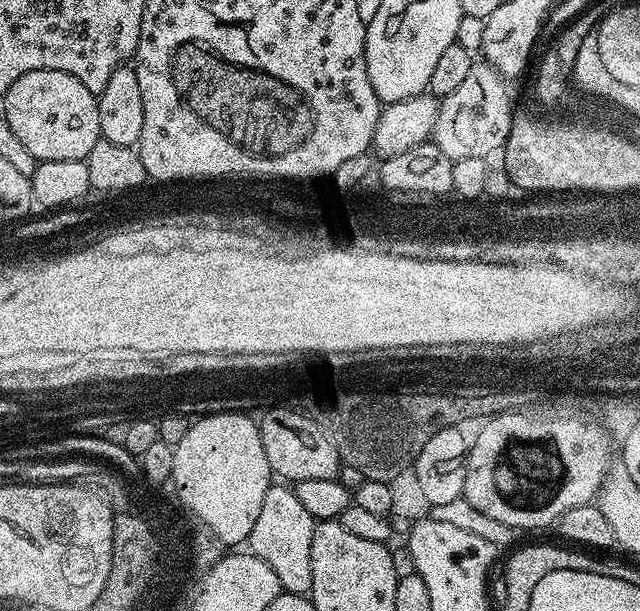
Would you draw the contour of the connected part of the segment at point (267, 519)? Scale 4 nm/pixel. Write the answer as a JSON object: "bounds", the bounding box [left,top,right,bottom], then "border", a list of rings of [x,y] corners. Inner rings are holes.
{"bounds":[246,485,317,595],"border":[[[273,485],[268,488],[258,521],[246,540],[251,554],[257,555],[278,577],[281,588],[290,595],[308,595],[314,581],[314,569],[310,565],[310,547],[314,541],[317,520],[306,513],[302,501],[298,501],[295,490],[288,485]]]}

